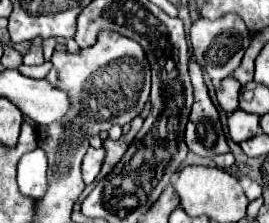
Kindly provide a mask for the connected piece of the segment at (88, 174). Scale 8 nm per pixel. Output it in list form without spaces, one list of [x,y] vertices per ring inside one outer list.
[[[89,148],[87,150],[87,154],[83,158],[83,180],[85,180],[85,184],[91,184],[97,178],[97,174],[101,170],[101,164],[103,164],[103,158],[105,158],[103,148],[99,148],[99,150]]]

